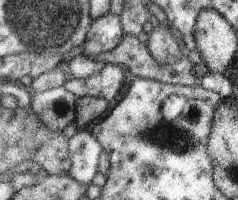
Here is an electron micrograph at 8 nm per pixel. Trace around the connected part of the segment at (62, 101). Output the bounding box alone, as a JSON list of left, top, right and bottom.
[31,86,76,132]

